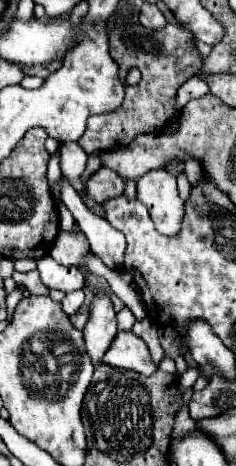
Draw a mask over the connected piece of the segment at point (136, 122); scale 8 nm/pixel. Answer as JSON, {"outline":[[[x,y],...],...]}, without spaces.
{"outline":[[[119,21],[107,27],[109,53],[119,65],[119,77],[125,81],[131,67],[141,71],[141,81],[135,87],[125,87],[125,101],[113,113],[97,115],[87,121],[87,129],[79,139],[79,145],[87,155],[93,151],[109,151],[121,145],[129,145],[141,133],[159,135],[167,129],[177,115],[177,89],[193,75],[203,73],[203,57],[197,51],[195,37],[177,23],[167,23],[163,29],[151,31],[137,21]]]}

